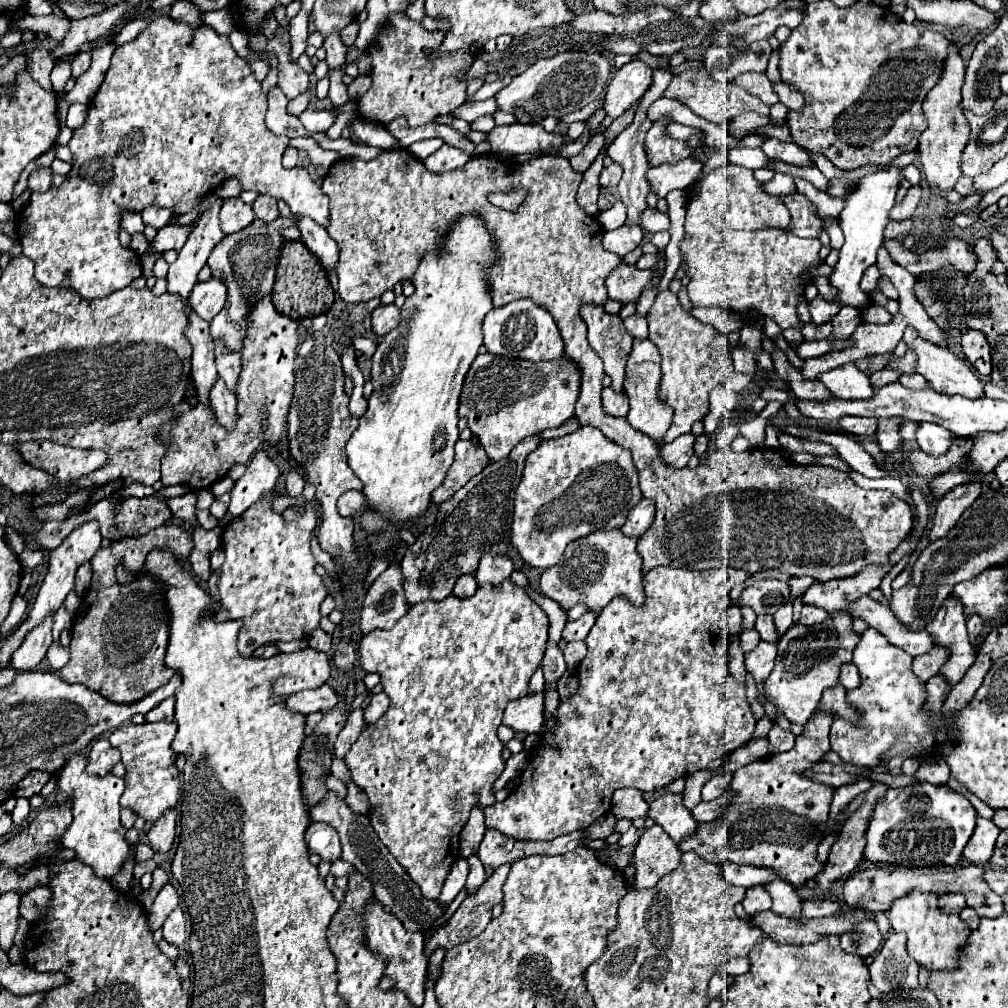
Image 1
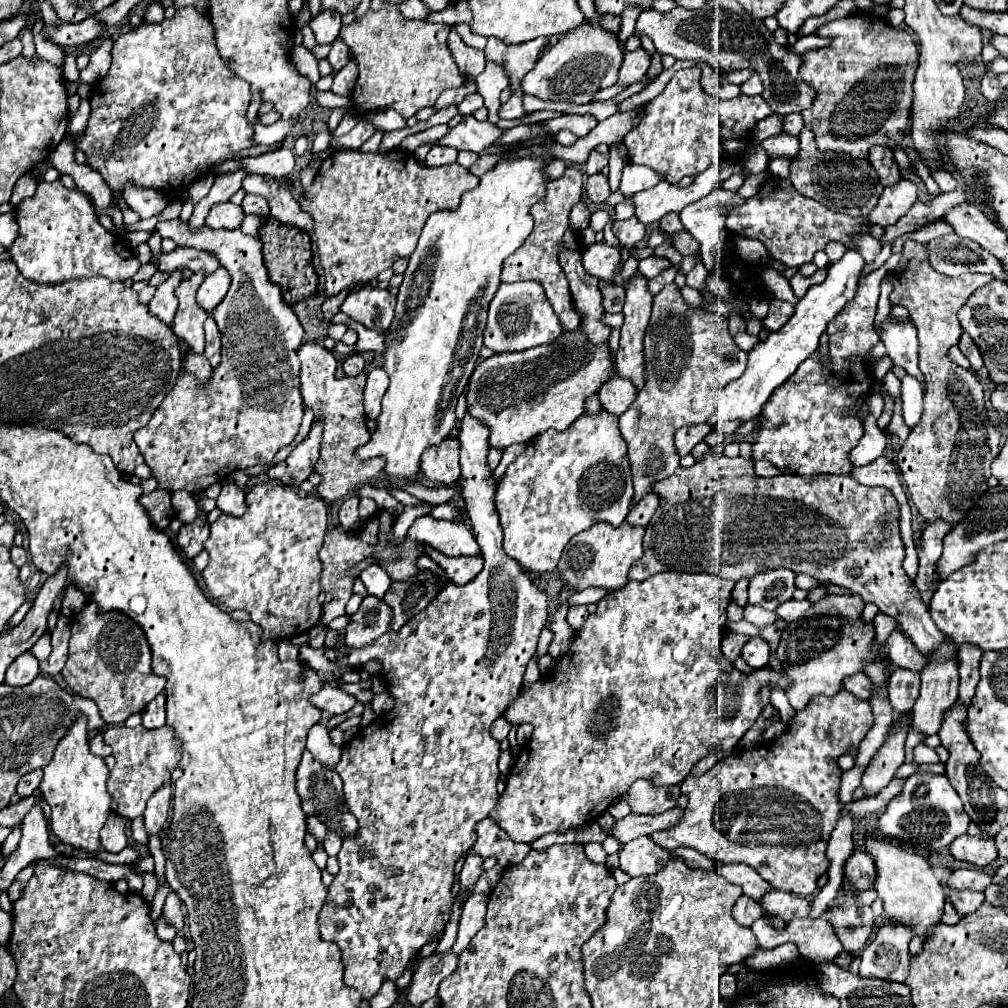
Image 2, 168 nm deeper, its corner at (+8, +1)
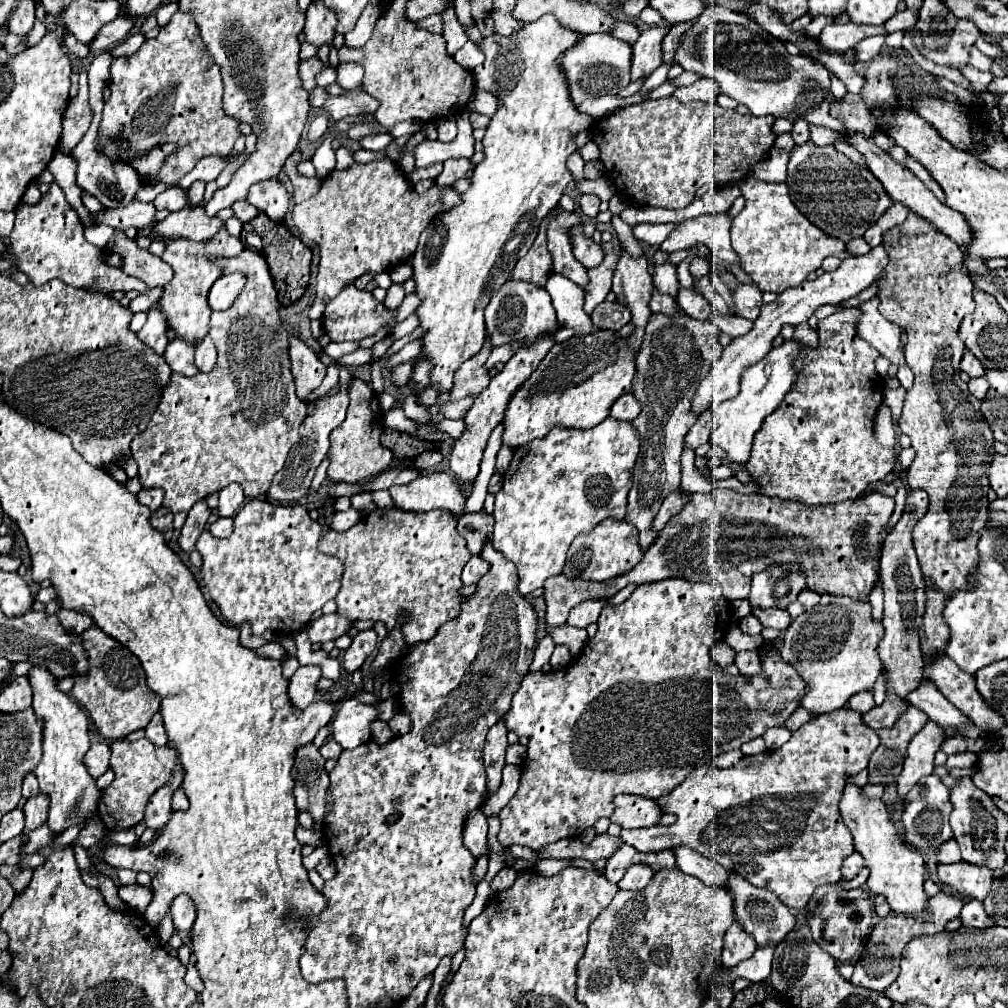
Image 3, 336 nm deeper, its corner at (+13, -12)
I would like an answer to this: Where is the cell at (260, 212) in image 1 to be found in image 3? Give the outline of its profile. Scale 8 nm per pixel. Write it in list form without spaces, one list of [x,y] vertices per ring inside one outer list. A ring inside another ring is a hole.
[[[236,202],[234,206],[232,206],[232,210],[234,210],[234,216],[242,222],[242,224],[246,224],[246,222],[250,222],[252,218],[256,218],[258,216],[258,210],[254,208],[254,206],[250,206],[248,202]]]

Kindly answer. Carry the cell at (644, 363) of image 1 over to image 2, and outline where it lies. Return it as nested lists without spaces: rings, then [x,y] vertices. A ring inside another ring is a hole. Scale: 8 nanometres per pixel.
[[[639,271],[635,273],[635,277],[631,277],[625,283],[625,291],[627,291],[627,299],[625,299],[625,307],[623,307],[623,315],[625,315],[625,323],[621,327],[621,345],[619,351],[615,355],[615,363],[617,363],[617,375],[623,379],[633,381],[633,385],[637,389],[643,389],[645,385],[645,359],[643,359],[643,335],[645,329],[649,325],[649,317],[651,317],[651,303],[653,303],[653,295],[647,289],[647,277],[643,277]]]

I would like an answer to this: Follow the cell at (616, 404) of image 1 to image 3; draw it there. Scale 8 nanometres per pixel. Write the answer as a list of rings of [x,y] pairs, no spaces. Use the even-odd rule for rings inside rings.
[[[630,392],[622,394],[610,408],[610,416],[616,418],[616,420],[632,422],[638,414],[640,414],[640,404],[638,404],[638,400]]]

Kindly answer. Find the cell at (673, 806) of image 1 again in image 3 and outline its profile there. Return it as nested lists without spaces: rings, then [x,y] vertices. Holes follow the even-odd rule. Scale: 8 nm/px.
[[[622,794],[614,798],[614,814],[612,822],[618,822],[622,828],[648,828],[656,826],[660,818],[664,816],[662,806],[656,800],[634,796],[634,794]]]

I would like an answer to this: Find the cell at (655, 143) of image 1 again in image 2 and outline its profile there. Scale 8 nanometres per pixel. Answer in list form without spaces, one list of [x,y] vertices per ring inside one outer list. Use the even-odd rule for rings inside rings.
[[[691,67],[677,71],[663,93],[647,103],[643,119],[625,135],[623,145],[627,147],[631,163],[647,165],[663,175],[665,181],[677,185],[685,175],[703,173],[717,161],[717,155],[725,158],[725,141],[749,139],[753,127],[769,115],[771,109],[761,95],[739,95],[735,101],[715,101],[703,95],[697,67]]]

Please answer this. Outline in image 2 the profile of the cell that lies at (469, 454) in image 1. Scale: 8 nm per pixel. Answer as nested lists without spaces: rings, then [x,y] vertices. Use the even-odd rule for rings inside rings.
[[[447,437],[439,445],[429,447],[421,457],[421,471],[431,483],[455,483],[461,473],[459,441]]]

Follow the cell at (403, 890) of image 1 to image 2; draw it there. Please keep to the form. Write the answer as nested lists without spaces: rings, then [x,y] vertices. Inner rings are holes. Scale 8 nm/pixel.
[[[307,749],[303,751],[303,757],[301,757],[301,763],[297,769],[297,793],[301,797],[303,811],[307,815],[317,815],[327,825],[327,829],[331,829],[343,837],[349,837],[357,831],[357,819],[347,811],[347,803],[343,799],[341,777],[333,769],[329,769],[321,761],[317,761]]]

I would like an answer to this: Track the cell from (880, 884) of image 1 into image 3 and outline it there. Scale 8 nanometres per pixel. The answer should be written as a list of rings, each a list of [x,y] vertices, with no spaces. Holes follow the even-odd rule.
[[[858,852],[850,854],[842,864],[842,880],[852,880],[862,870],[862,866],[864,866],[862,856]]]

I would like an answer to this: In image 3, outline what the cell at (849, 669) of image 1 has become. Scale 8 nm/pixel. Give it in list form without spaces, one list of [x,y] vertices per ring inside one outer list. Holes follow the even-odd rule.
[[[858,692],[854,694],[854,698],[850,698],[848,706],[860,714],[866,714],[872,706],[874,706],[874,700],[872,700],[872,692]]]

